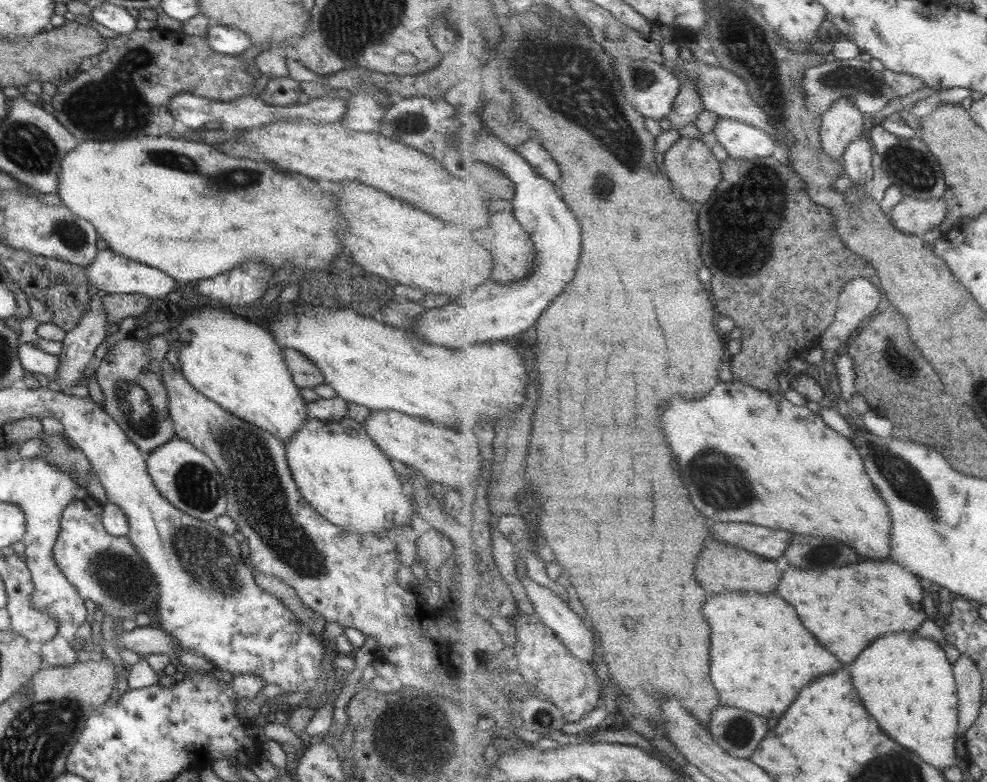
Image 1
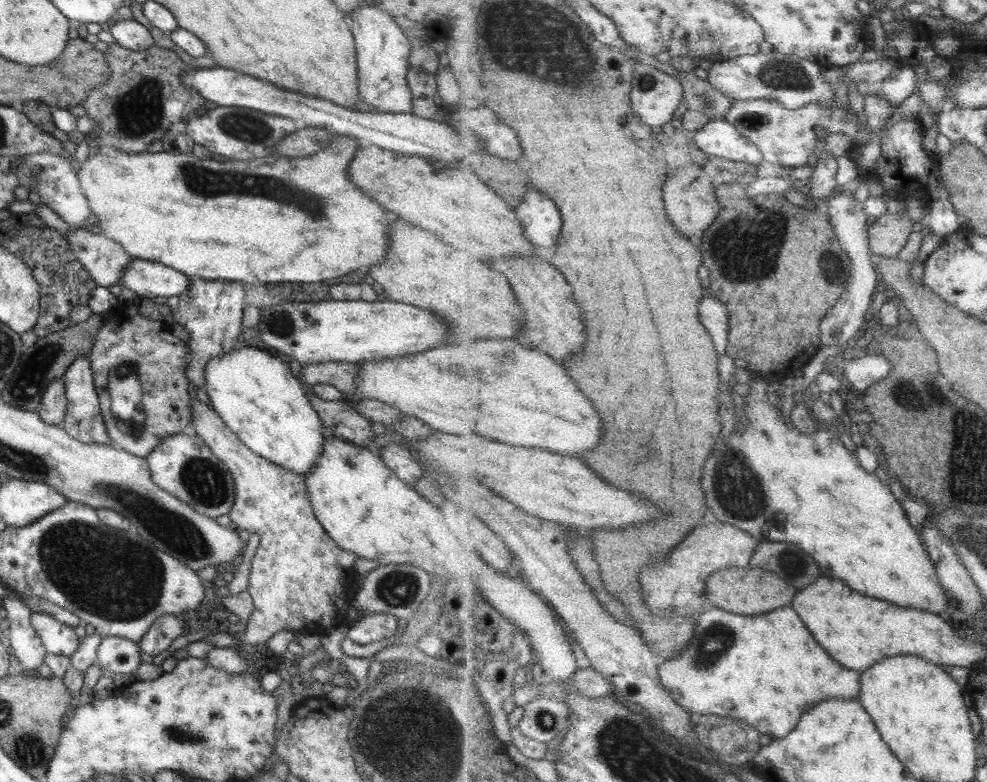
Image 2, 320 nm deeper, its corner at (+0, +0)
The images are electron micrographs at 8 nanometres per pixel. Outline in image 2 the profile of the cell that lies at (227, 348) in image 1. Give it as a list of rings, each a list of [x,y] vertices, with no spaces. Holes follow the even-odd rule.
[[[238,345],[234,347],[231,352],[223,352],[221,356],[214,356],[206,364],[204,368],[204,387],[208,399],[211,402],[212,410],[214,413],[221,418],[225,423],[225,426],[233,432],[235,436],[251,451],[261,458],[265,458],[269,462],[276,464],[279,468],[284,468],[293,474],[297,474],[303,478],[314,467],[318,462],[319,457],[322,455],[322,444],[324,443],[324,436],[322,431],[322,424],[317,416],[317,413],[312,409],[312,406],[307,400],[306,394],[302,388],[301,383],[297,380],[297,377],[293,375],[293,372],[287,365],[285,358],[273,357],[269,353],[265,354],[264,350],[258,349],[257,347],[245,347]]]

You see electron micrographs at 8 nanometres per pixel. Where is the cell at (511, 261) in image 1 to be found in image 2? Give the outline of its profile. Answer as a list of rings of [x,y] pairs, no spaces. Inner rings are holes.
[[[536,254],[510,256],[499,262],[491,262],[491,266],[499,272],[505,272],[524,312],[525,332],[520,332],[517,340],[525,348],[546,352],[561,364],[575,352],[583,350],[585,324],[581,310],[573,298],[573,288],[567,284],[565,275],[551,260],[547,261]]]

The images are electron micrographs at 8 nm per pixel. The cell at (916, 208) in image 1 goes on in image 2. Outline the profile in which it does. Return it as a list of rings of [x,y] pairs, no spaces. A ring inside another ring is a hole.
[[[905,209],[903,217],[885,213],[870,226],[870,249],[876,256],[896,257],[905,248],[911,233],[913,222]]]

